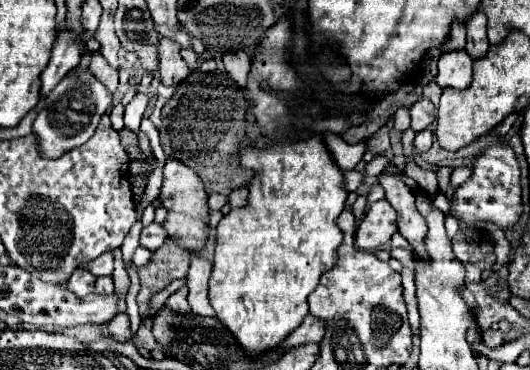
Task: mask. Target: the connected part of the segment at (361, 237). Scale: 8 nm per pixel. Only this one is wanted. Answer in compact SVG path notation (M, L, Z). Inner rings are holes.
M378 200L358 222L354 240L362 250L376 250L378 246L386 244L396 230L396 210L390 206L388 200Z

